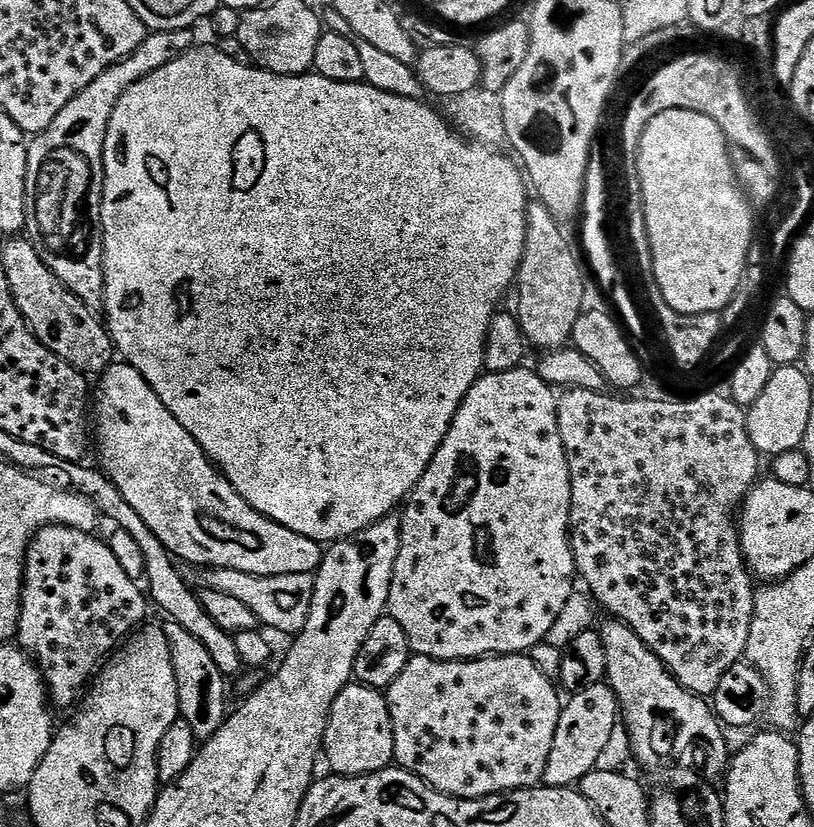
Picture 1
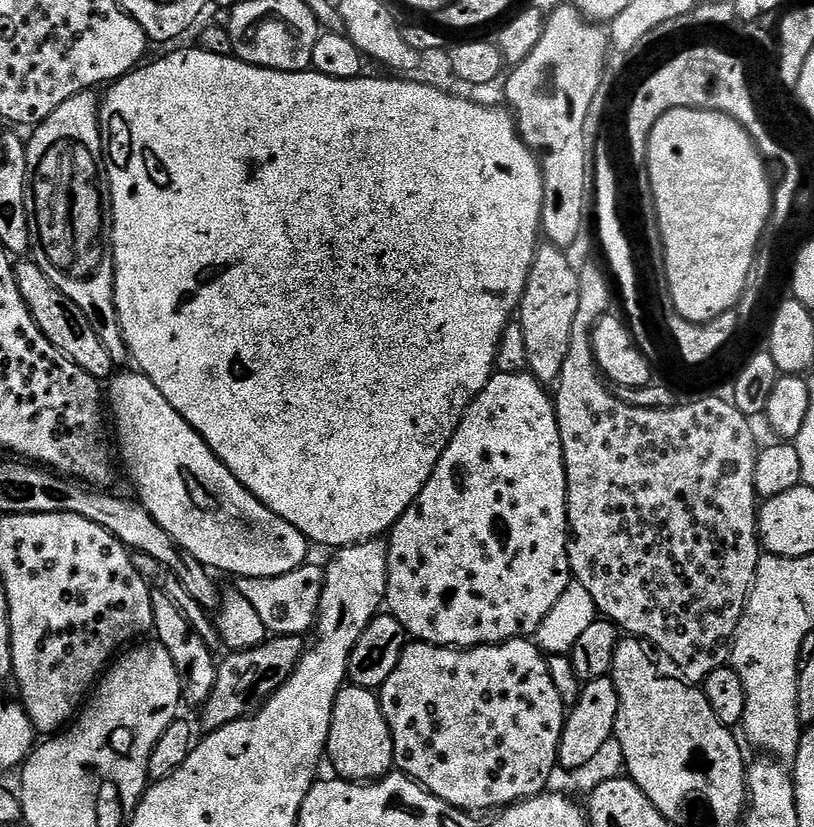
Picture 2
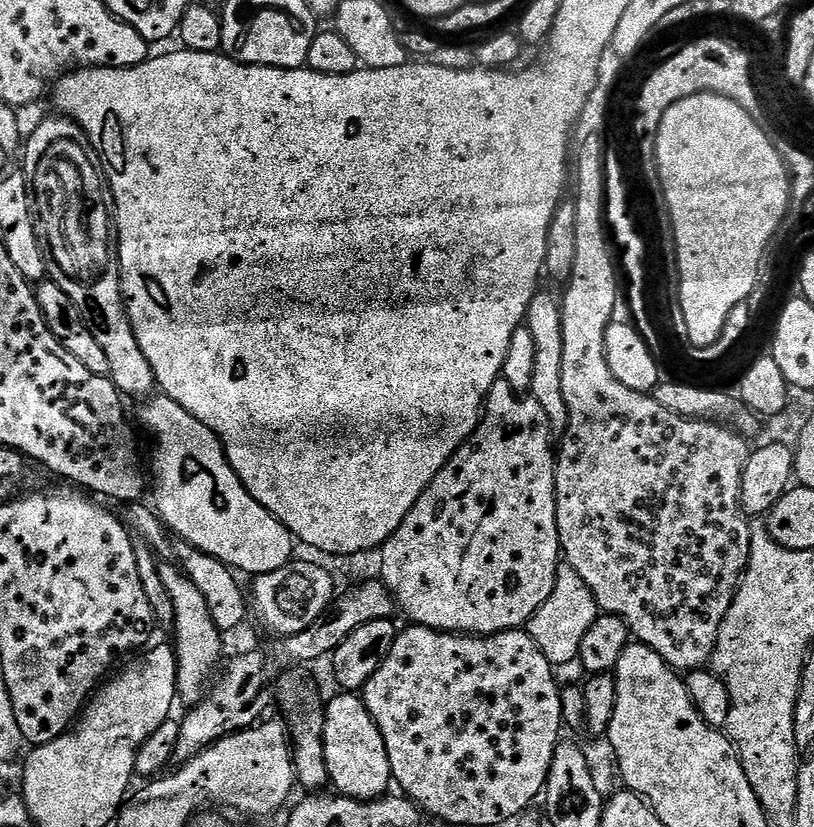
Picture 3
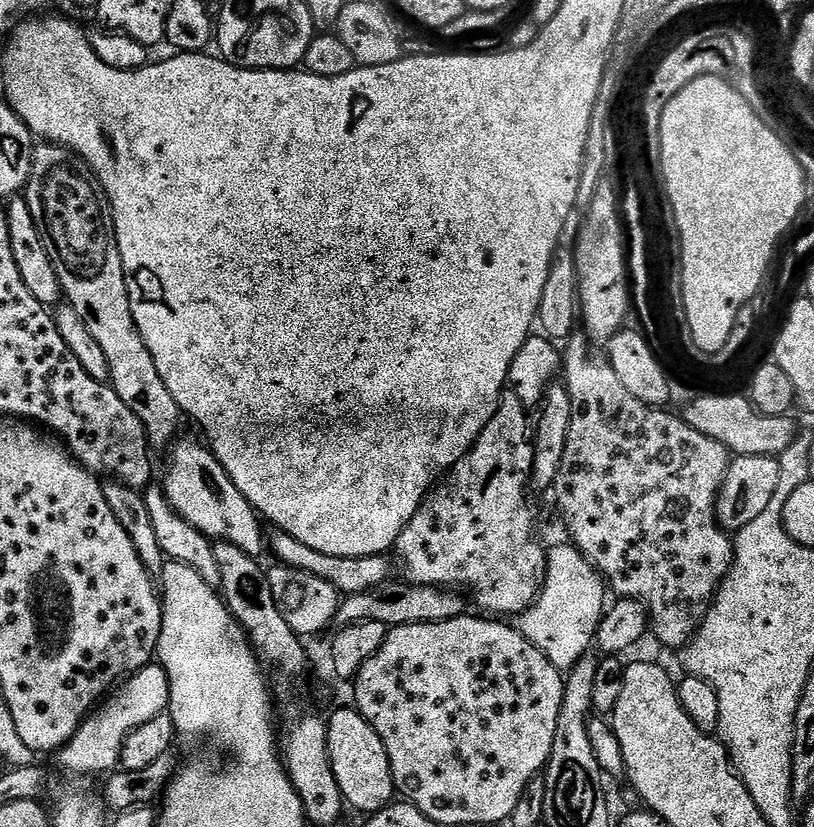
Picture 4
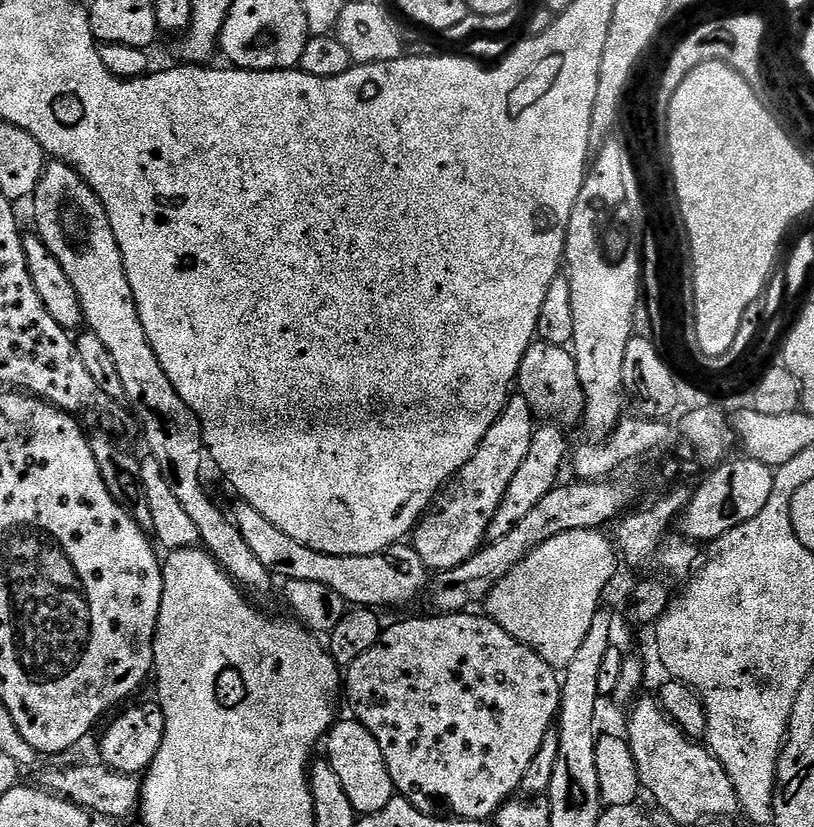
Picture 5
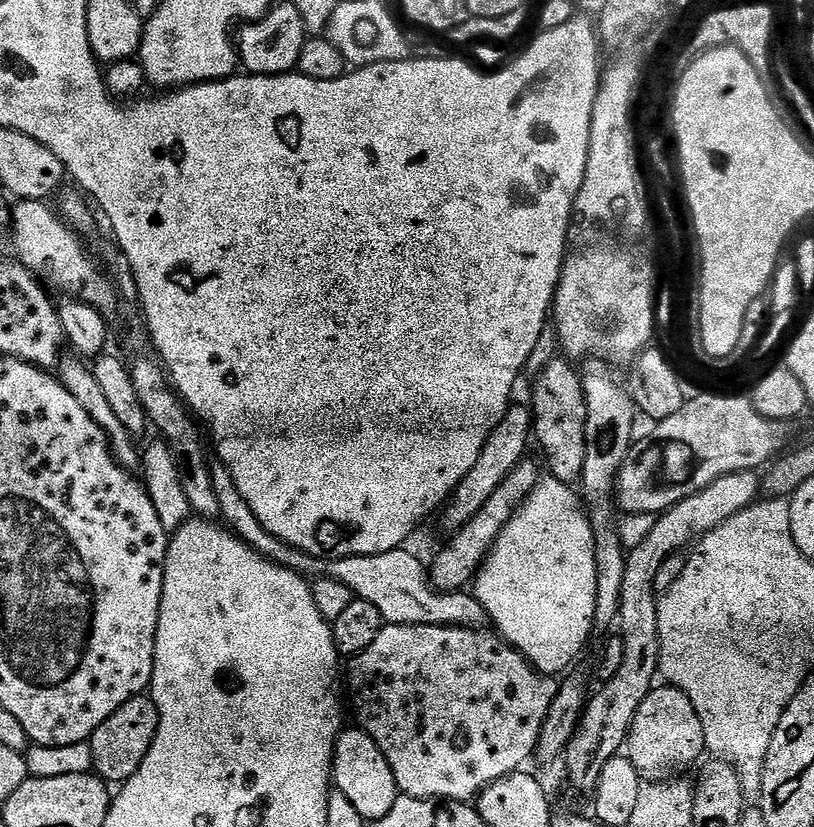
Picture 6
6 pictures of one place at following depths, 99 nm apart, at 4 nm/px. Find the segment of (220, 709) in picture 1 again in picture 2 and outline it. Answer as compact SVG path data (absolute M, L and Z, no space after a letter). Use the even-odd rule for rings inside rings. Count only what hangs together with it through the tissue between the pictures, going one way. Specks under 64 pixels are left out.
M156 590L152 593L152 626L151 631L156 632L155 639L166 646L170 658L174 658L174 670L178 670L180 679L180 698L185 705L188 704L195 710L203 709L204 703L210 698L216 681L216 669L218 660L213 649L209 648L205 640L194 638L194 633L186 614L174 606L170 594L163 590Z

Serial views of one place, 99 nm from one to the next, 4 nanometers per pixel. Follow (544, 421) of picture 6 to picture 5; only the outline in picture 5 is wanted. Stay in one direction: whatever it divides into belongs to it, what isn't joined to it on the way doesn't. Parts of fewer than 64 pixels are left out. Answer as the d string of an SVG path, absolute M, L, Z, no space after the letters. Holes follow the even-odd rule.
M537 339L526 350L518 377L519 395L526 398L537 417L561 426L579 425L584 419L584 391L578 382L578 366L571 351L565 346L547 344Z

